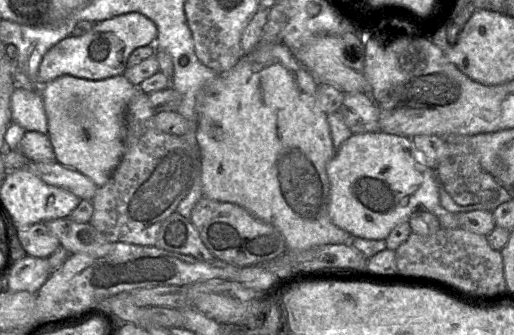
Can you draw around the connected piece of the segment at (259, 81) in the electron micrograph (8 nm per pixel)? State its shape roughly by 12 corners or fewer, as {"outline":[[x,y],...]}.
{"outline":[[260,44],[198,93],[202,197],[287,250],[328,213],[317,80]]}

